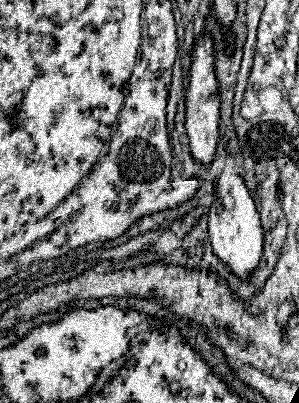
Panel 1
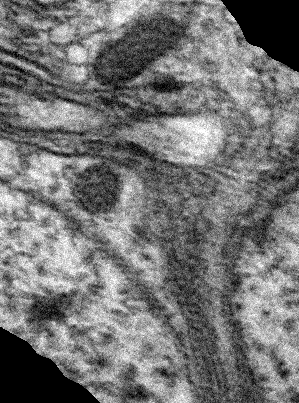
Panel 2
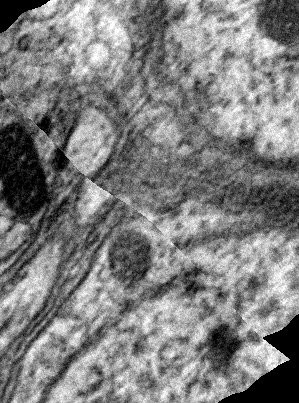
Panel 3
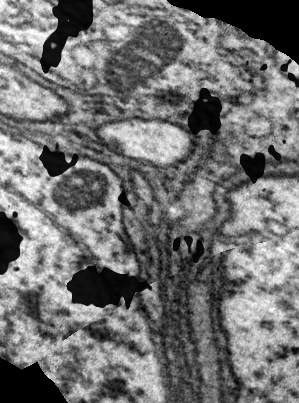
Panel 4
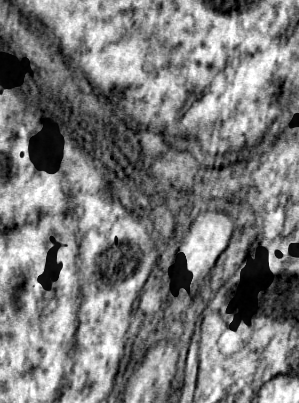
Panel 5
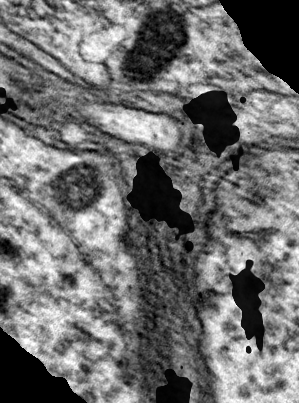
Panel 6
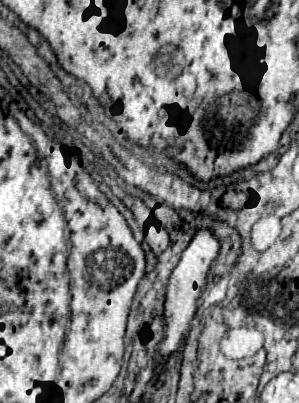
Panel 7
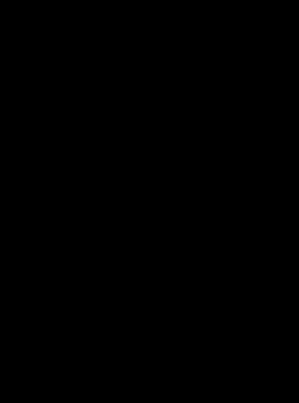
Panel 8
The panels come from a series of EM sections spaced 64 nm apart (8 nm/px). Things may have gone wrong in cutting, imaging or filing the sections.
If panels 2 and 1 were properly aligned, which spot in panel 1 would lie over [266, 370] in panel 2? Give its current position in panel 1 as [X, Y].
[21, 351]

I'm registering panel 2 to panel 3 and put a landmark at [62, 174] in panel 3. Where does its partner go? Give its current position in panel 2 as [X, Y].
[148, 91]

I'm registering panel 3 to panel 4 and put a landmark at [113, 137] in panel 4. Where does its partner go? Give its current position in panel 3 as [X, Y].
[85, 220]

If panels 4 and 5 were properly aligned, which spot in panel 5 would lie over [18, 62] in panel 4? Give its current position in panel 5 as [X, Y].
[182, 388]

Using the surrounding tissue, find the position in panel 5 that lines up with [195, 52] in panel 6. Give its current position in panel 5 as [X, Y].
[294, 263]

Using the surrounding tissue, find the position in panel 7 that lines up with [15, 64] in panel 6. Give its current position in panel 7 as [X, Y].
[167, 390]

